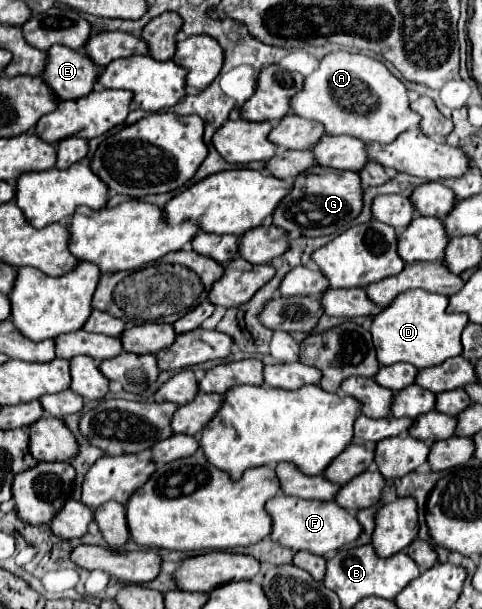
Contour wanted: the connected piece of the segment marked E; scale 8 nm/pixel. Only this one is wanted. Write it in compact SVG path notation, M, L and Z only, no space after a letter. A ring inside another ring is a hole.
M64 45L48 49L46 69L42 81L54 91L58 99L76 99L92 91L98 71L82 51L72 51Z

